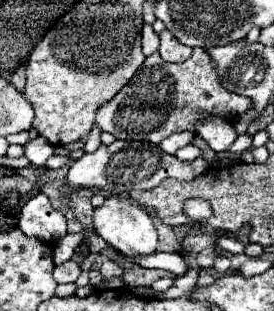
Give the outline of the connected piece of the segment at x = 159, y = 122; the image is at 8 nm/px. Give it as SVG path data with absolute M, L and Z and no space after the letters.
M196 47L192 57L184 63L166 63L160 53L152 53L128 85L98 109L96 125L116 139L150 141L158 145L176 131L194 131L194 123L206 115L218 115L232 121L250 107L250 99L224 89L216 77L218 71L214 69L212 57L202 47Z

